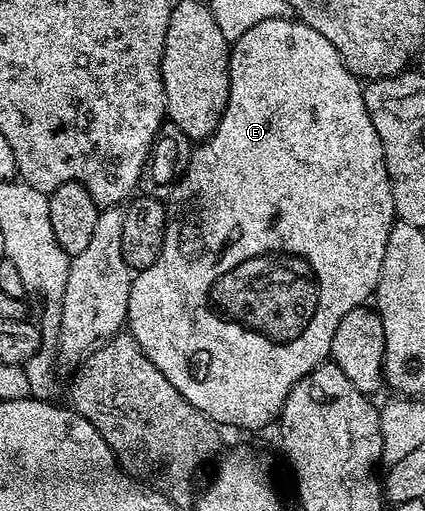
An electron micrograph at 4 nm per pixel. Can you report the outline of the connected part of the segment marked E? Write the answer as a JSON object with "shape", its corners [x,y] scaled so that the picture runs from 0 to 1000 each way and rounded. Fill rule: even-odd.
{"shape":[[[678,31],[600,45],[591,61],[572,61],[567,74],[546,82],[539,192],[525,233],[511,254],[447,297],[435,337],[416,348],[398,382],[384,491],[374,491],[374,507],[365,507],[355,523],[329,528],[306,554],[299,648],[322,665],[346,703],[393,734],[402,757],[515,836],[614,840],[640,824],[645,830],[659,818],[661,798],[694,750],[776,705],[781,663],[807,616],[840,597],[861,595],[887,569],[901,491],[911,491],[911,460],[929,419],[901,280],[892,280],[882,241],[873,241],[873,225],[864,225],[852,160],[812,129],[798,100],[788,100],[741,53]]]}

